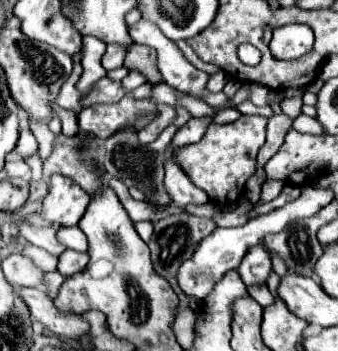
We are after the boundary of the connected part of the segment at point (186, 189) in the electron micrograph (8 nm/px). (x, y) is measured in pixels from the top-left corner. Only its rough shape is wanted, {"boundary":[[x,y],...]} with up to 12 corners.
{"boundary":[[165,163],[165,187],[173,203],[185,207],[209,201],[207,193],[177,165]]}

